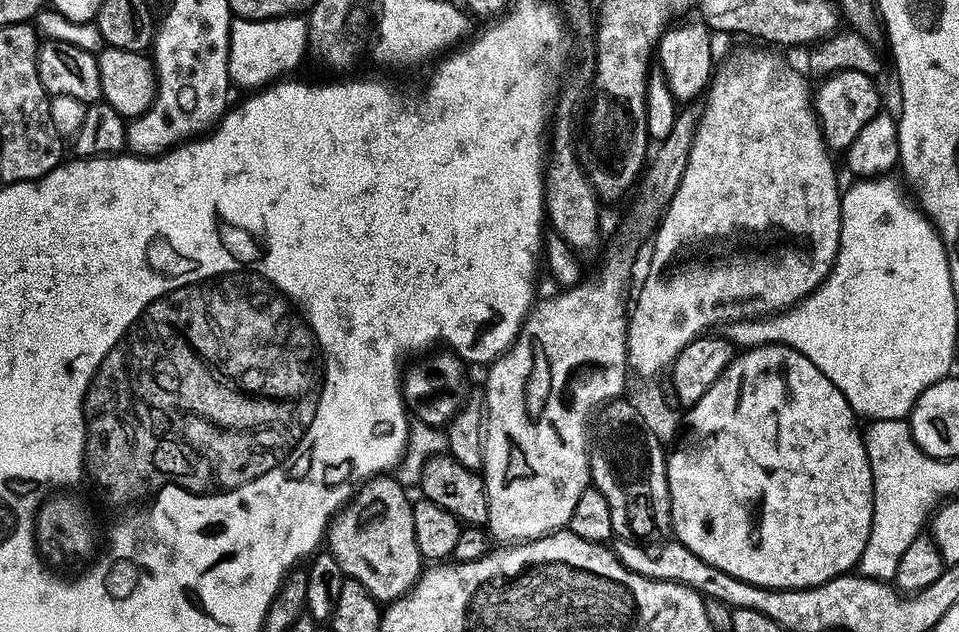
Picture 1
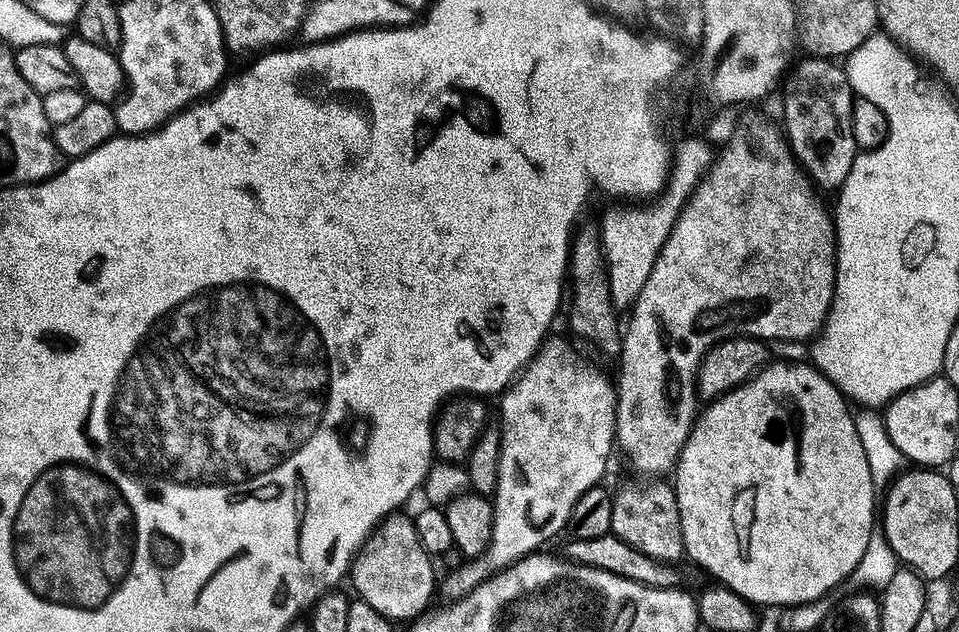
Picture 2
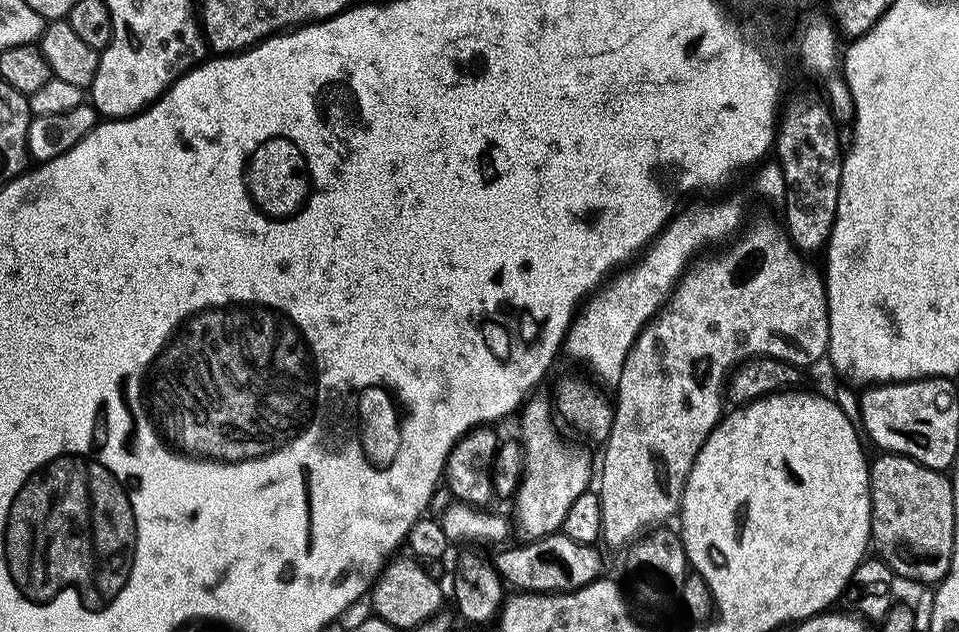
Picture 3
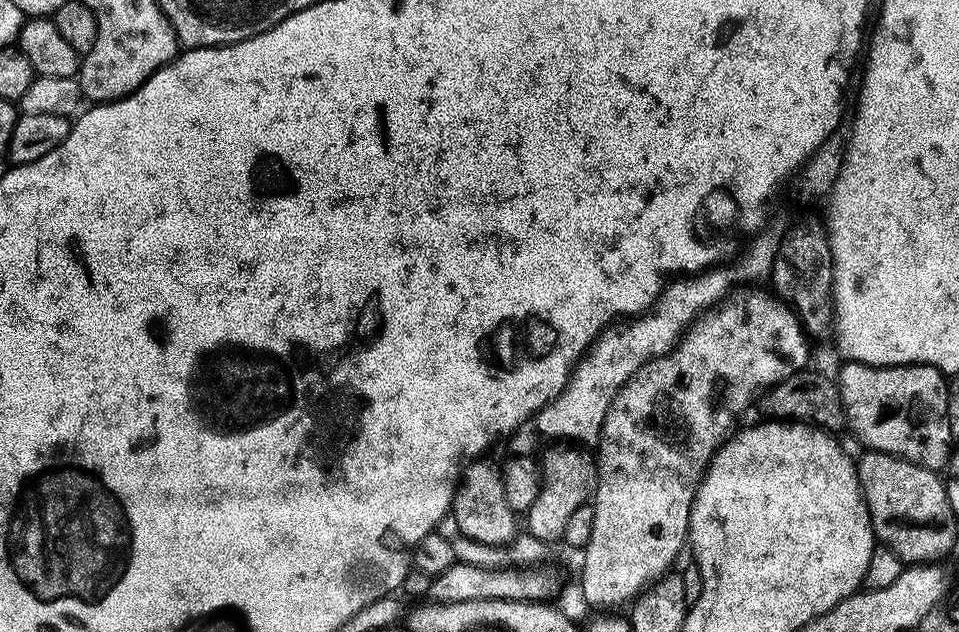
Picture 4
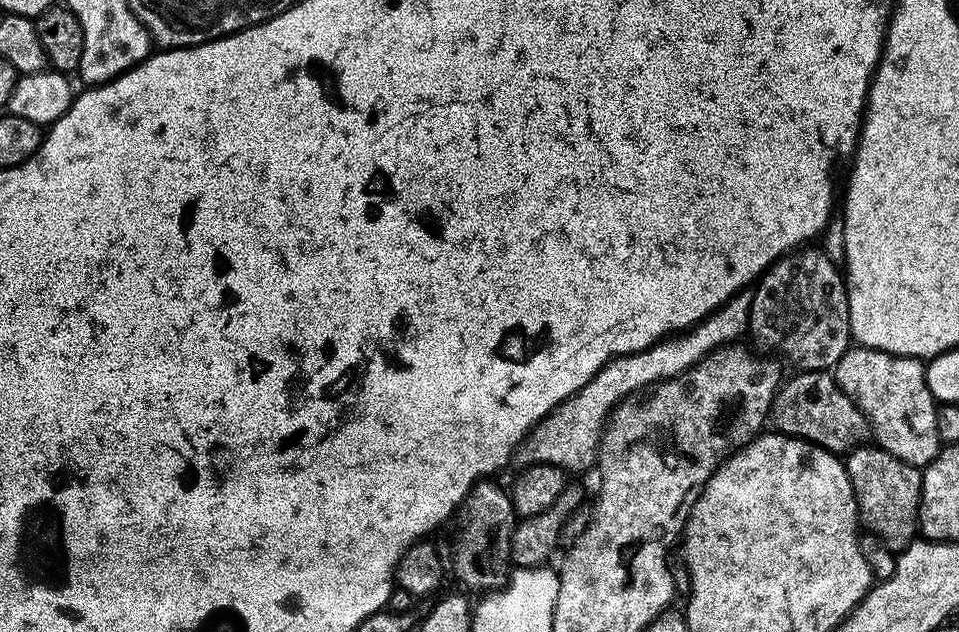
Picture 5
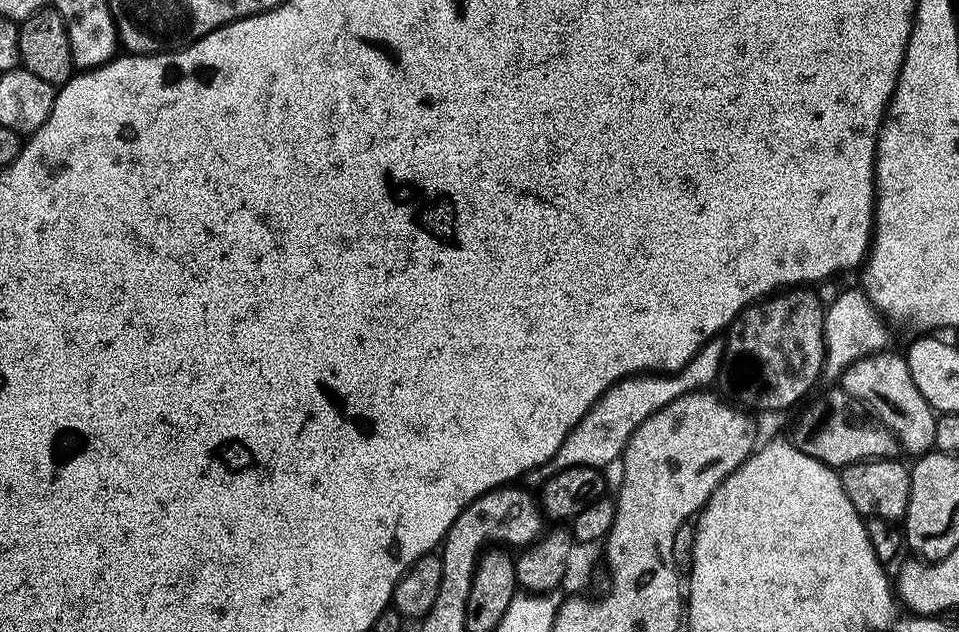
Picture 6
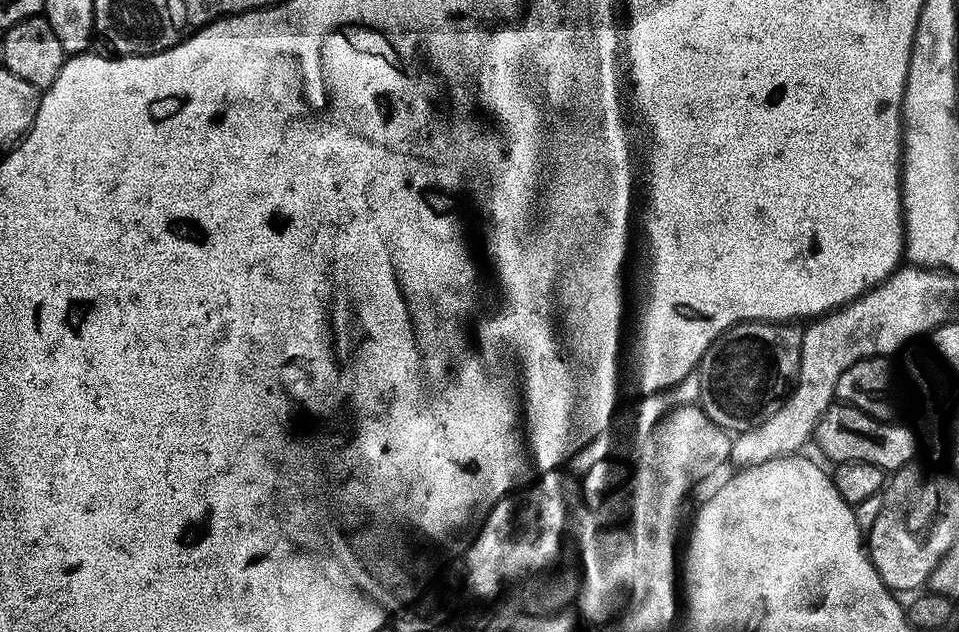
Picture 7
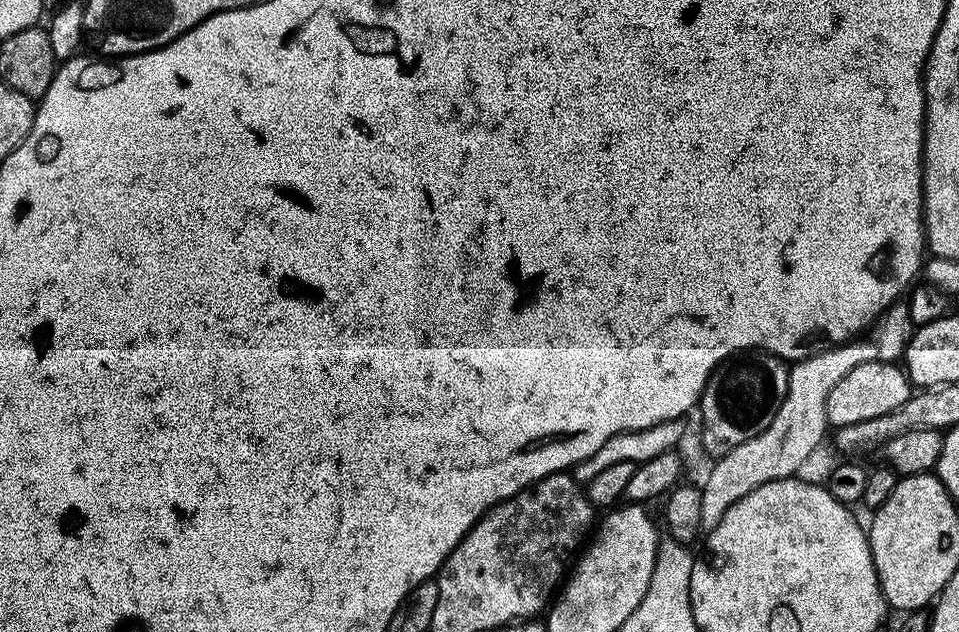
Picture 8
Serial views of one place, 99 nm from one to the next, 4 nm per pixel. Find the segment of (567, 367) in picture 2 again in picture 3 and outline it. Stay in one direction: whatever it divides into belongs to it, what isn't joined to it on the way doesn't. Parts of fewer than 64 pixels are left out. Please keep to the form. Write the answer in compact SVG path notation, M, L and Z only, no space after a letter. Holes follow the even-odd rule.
M539 396L529 399L522 410L522 443L524 445L524 480L516 495L516 514L527 539L544 539L557 535L564 527L570 509L594 482L592 460L585 452L560 440L554 406Z

